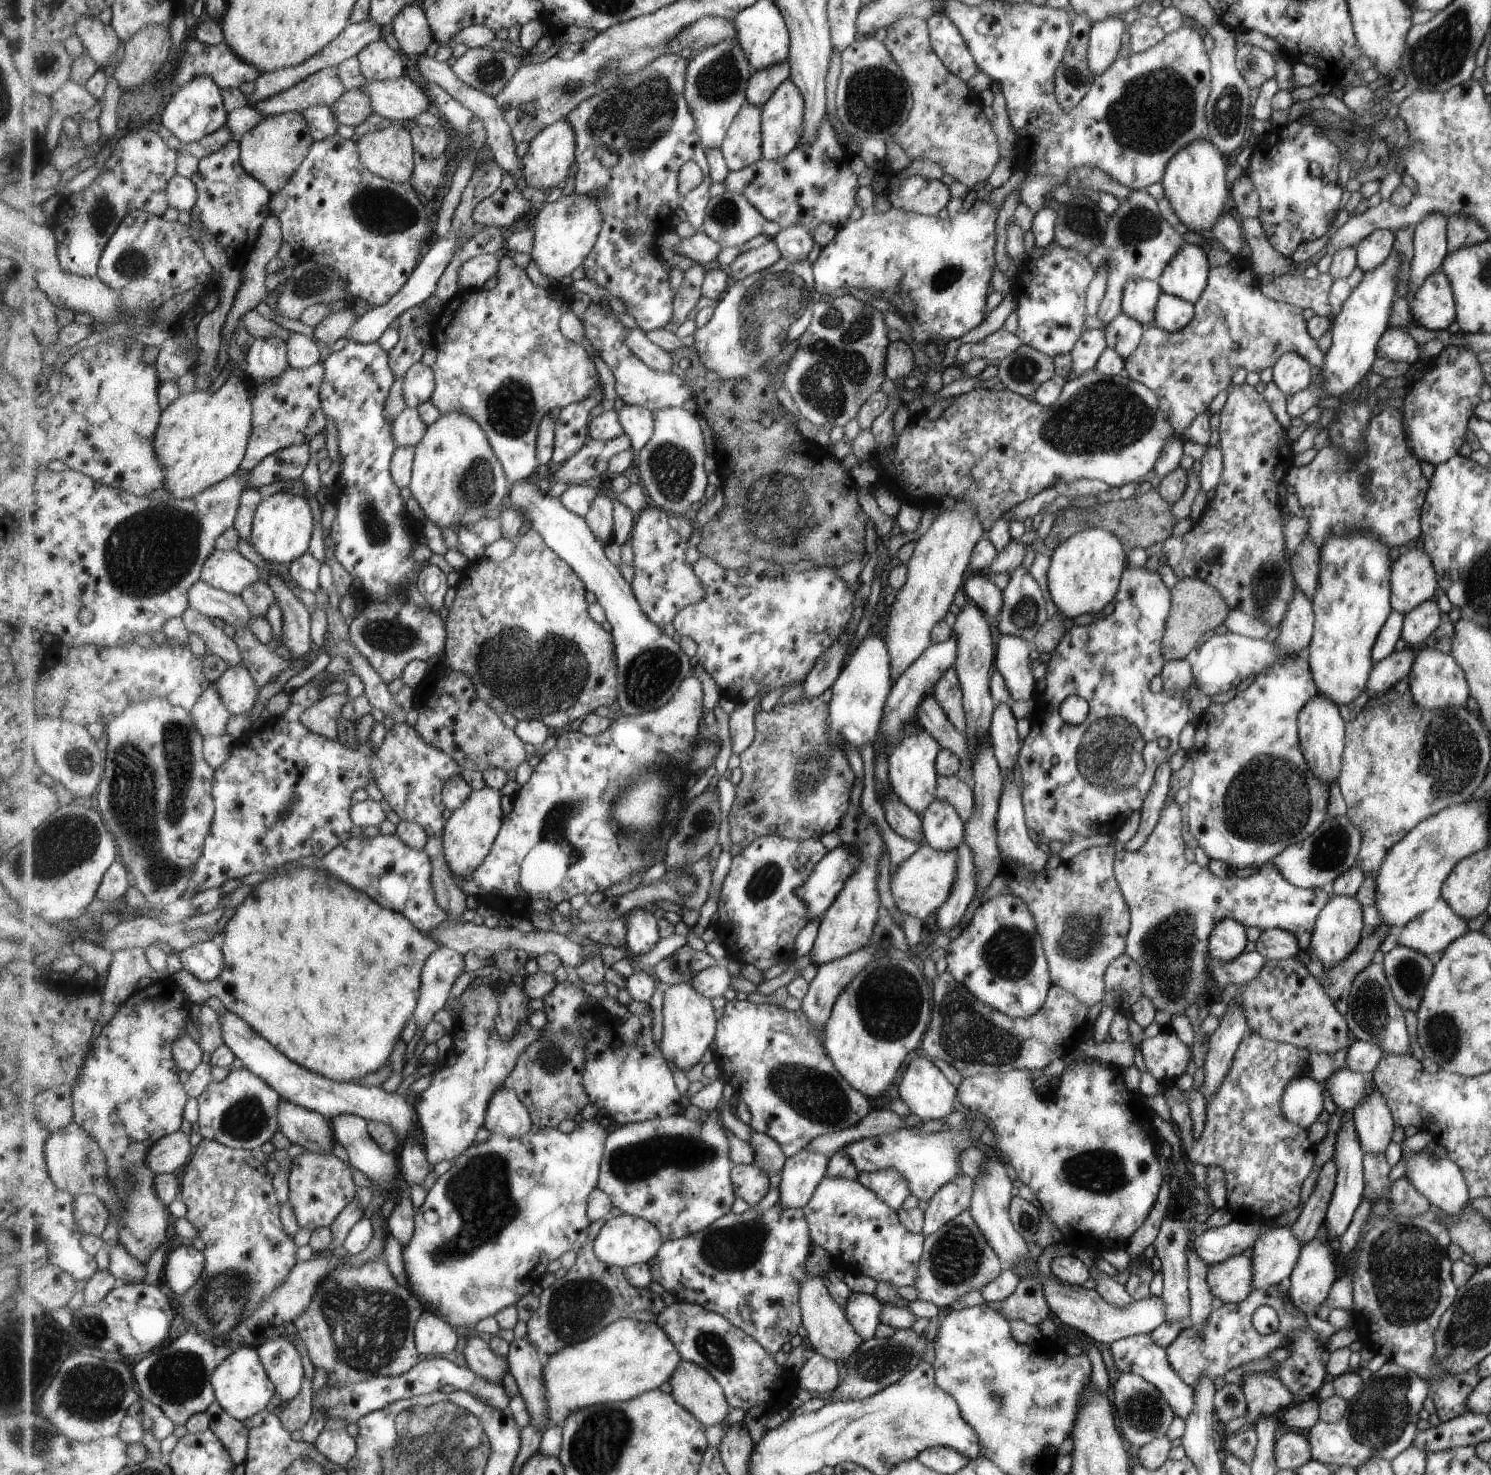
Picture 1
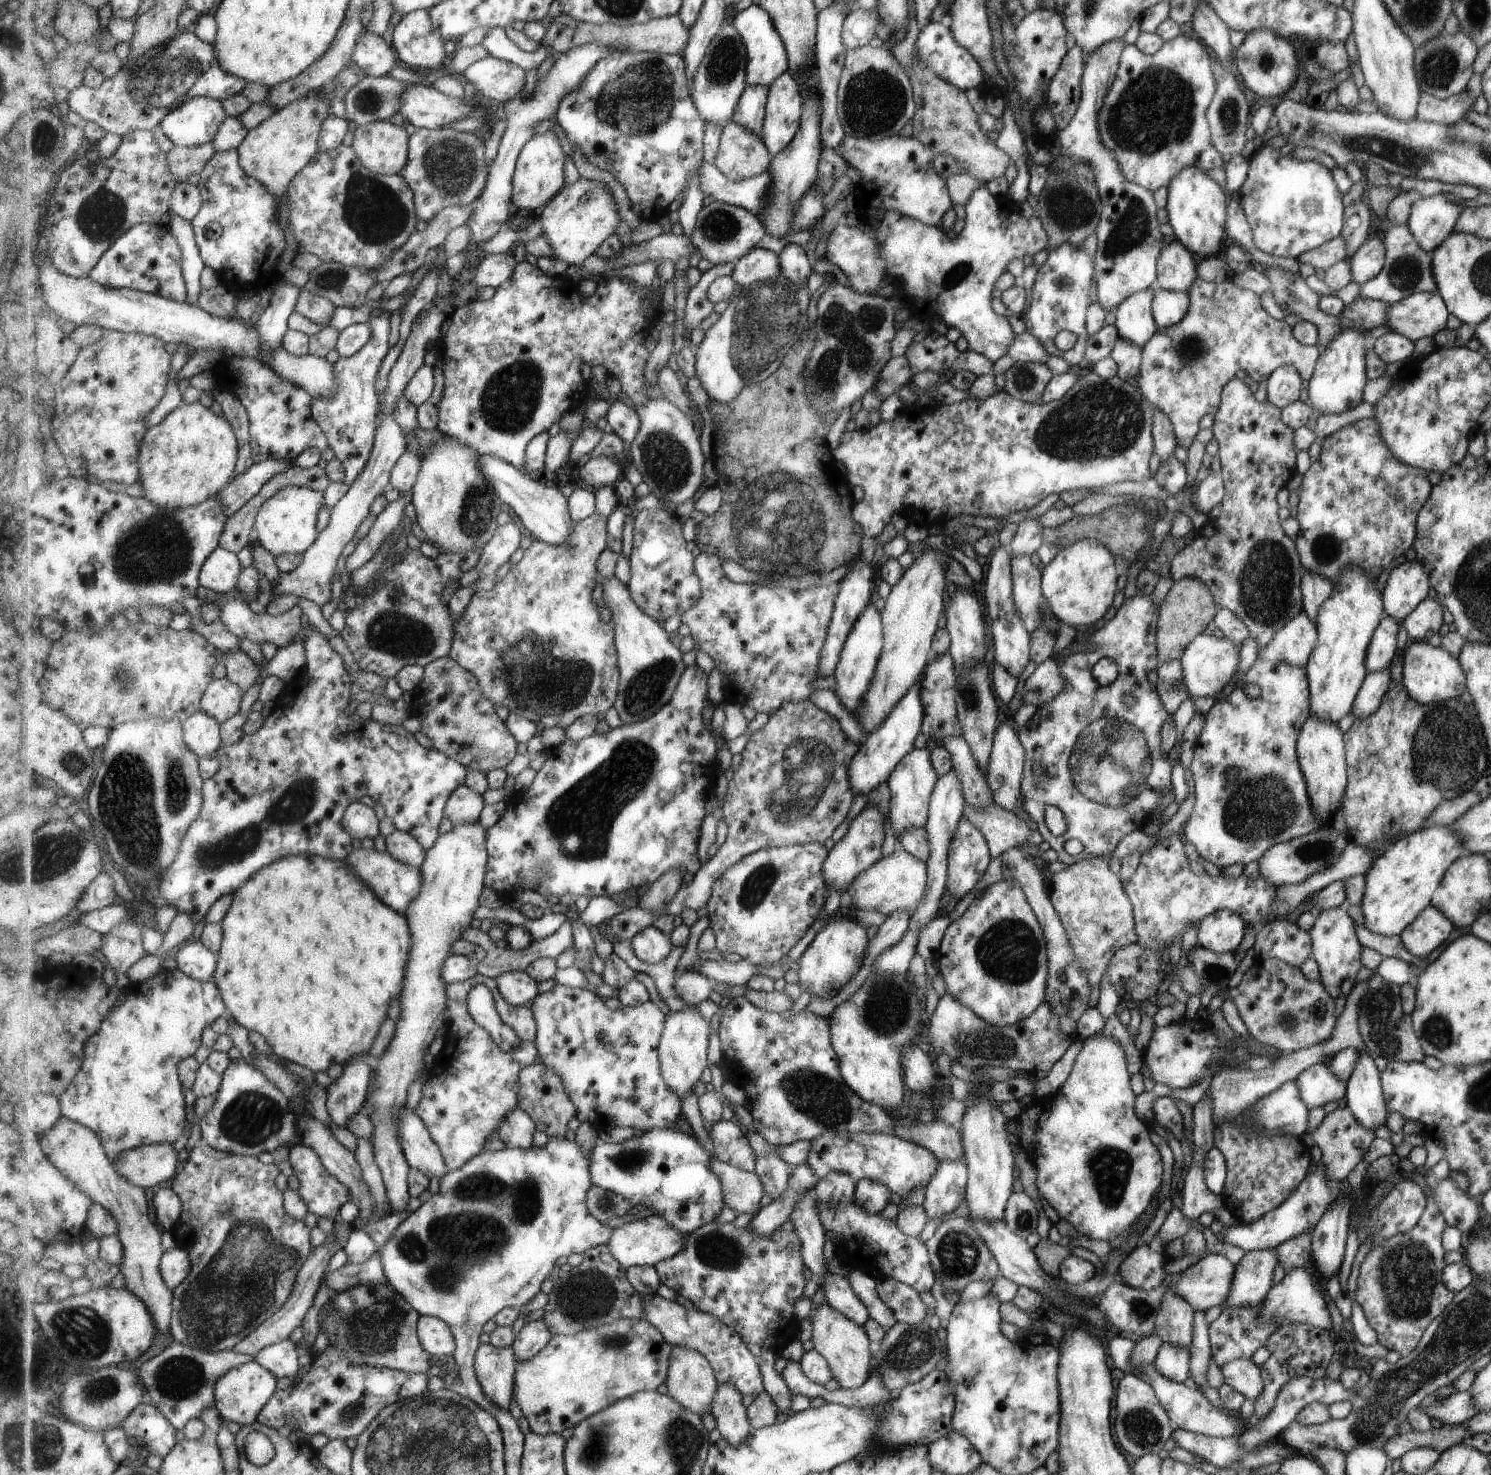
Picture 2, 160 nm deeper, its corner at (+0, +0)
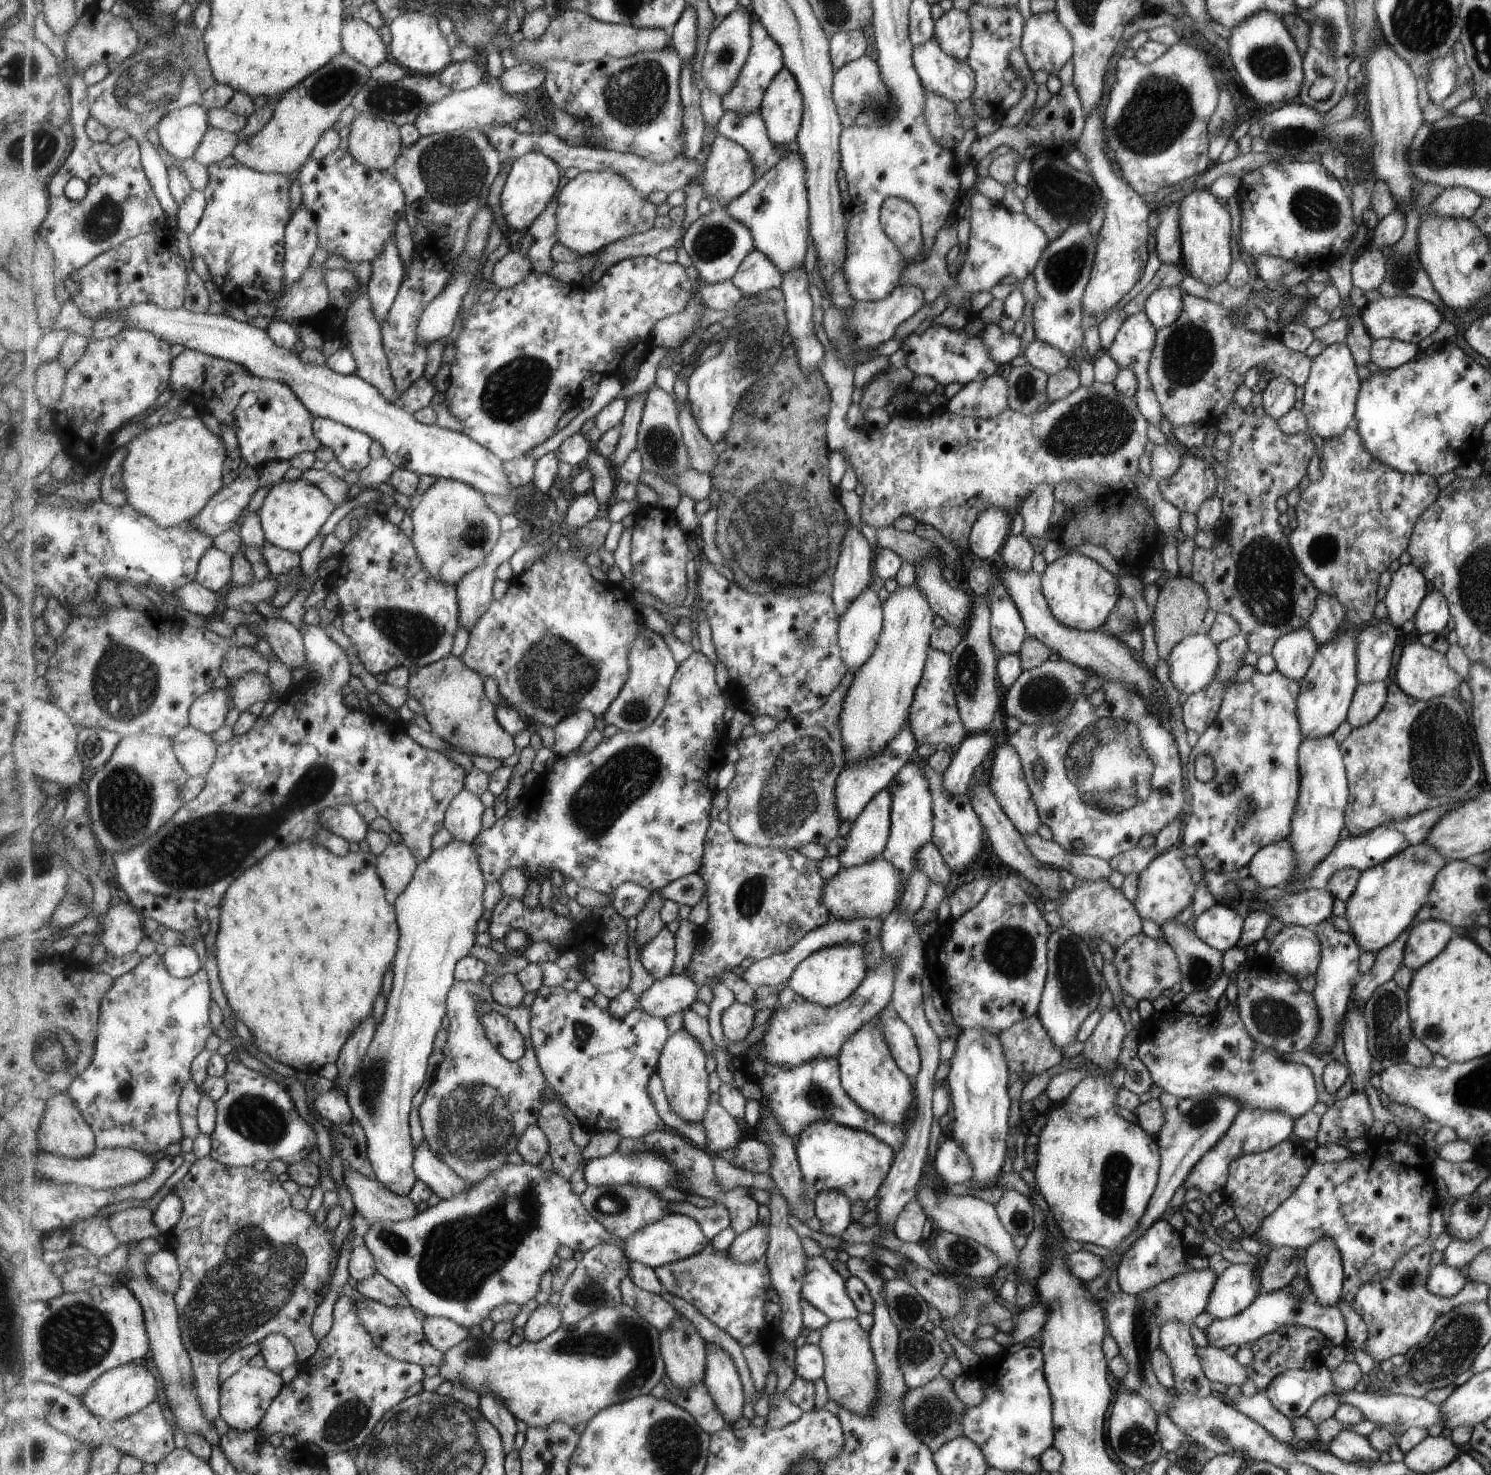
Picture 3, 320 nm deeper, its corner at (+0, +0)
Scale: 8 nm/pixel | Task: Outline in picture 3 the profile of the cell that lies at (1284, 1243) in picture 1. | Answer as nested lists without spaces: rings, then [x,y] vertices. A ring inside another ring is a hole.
[[[1231,1263],[1217,1277],[1204,1310],[1213,1319],[1226,1319],[1247,1308],[1257,1296],[1261,1265]]]

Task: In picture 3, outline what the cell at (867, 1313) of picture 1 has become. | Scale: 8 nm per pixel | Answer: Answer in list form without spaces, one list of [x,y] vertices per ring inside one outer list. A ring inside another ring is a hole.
[[[823,1255],[807,1257],[806,1275],[802,1288],[802,1298],[824,1313],[829,1320],[855,1319],[858,1315],[851,1299],[847,1296],[844,1279],[829,1265]]]

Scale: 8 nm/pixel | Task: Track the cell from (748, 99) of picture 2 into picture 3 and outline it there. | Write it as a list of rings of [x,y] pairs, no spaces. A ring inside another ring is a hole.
[[[727,111],[719,121],[718,135],[738,142],[750,152],[757,171],[756,181],[780,160],[780,150],[771,140],[766,122],[759,111],[750,115]]]

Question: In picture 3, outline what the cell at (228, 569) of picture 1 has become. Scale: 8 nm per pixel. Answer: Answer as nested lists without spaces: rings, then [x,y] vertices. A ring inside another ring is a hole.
[[[213,546],[203,555],[196,580],[205,588],[218,592],[229,580],[231,582],[233,565],[234,558],[229,553]]]

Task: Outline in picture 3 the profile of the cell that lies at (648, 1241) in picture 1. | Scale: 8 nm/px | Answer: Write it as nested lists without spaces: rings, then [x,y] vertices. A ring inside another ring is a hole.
[[[669,1213],[655,1224],[638,1230],[624,1243],[625,1254],[630,1258],[631,1262],[637,1261],[656,1269],[657,1267],[695,1256],[703,1252],[703,1249],[710,1242],[710,1238],[704,1233],[703,1227],[695,1218],[679,1213]]]

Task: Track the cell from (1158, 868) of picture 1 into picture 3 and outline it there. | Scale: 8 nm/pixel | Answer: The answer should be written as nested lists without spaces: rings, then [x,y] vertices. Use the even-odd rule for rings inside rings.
[[[1174,844],[1162,854],[1153,857],[1150,863],[1138,873],[1137,897],[1134,900],[1135,910],[1142,918],[1153,921],[1160,926],[1191,905],[1196,887],[1191,882],[1190,874],[1183,864],[1183,850]]]

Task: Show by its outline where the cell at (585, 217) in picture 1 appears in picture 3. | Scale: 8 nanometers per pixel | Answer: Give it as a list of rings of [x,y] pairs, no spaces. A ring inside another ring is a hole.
[[[613,169],[580,171],[574,179],[562,184],[558,197],[559,241],[580,256],[597,253],[619,239],[646,233],[655,227],[658,217],[657,205]]]

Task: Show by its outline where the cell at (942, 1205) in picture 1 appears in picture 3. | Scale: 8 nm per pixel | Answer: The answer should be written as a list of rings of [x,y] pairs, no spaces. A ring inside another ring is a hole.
[[[953,1139],[940,1144],[932,1159],[933,1170],[947,1183],[962,1183],[972,1178],[974,1169],[970,1157]]]

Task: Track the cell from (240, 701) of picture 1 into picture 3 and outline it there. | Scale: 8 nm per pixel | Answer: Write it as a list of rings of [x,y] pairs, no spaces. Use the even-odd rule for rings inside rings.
[[[225,689],[210,690],[190,708],[190,726],[210,735],[225,724],[229,714],[230,695]]]

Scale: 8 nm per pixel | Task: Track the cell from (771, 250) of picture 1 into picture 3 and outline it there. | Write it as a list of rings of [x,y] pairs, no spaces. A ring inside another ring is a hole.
[[[754,249],[747,254],[732,281],[746,296],[759,297],[771,289],[781,289],[784,274],[763,251]]]

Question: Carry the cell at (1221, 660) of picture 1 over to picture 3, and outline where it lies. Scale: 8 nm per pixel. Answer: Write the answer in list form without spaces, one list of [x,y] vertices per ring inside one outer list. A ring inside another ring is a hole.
[[[1192,634],[1170,650],[1165,662],[1175,688],[1187,695],[1195,693],[1206,688],[1217,674],[1218,645],[1207,635]]]

